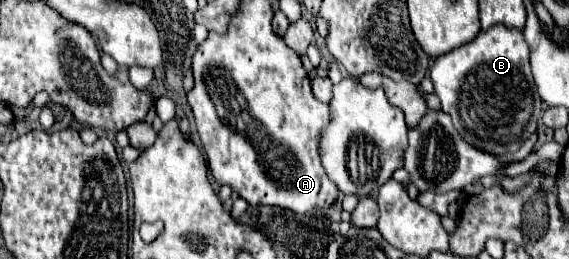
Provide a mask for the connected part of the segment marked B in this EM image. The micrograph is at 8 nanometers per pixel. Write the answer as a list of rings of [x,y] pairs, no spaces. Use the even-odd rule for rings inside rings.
[[[491,26],[489,30],[481,30],[469,44],[437,56],[429,76],[435,84],[435,94],[441,100],[441,110],[453,118],[455,130],[461,134],[461,138],[465,138],[465,142],[469,142],[469,146],[485,150],[493,156],[515,152],[537,130],[541,118],[541,98],[529,70],[529,46],[523,40],[521,30],[507,26]]]

